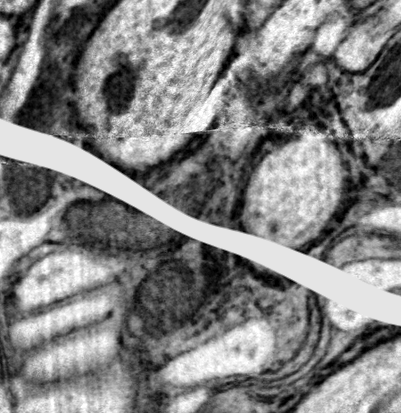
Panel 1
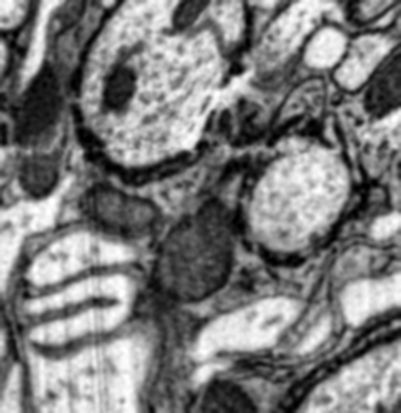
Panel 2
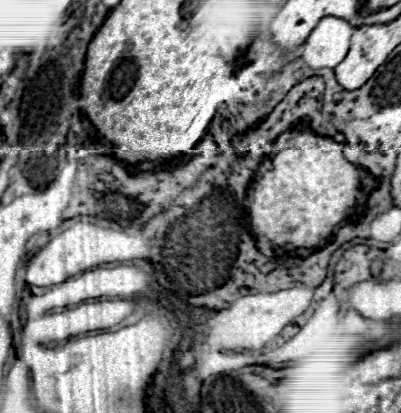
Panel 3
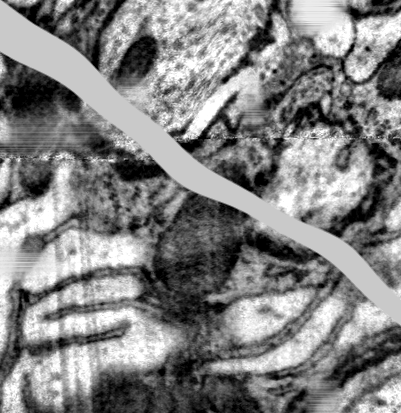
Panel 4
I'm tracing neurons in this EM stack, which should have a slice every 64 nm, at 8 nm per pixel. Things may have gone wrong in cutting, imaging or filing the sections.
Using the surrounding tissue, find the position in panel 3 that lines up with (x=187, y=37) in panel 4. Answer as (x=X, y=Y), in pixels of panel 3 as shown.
(x=175, y=51)

